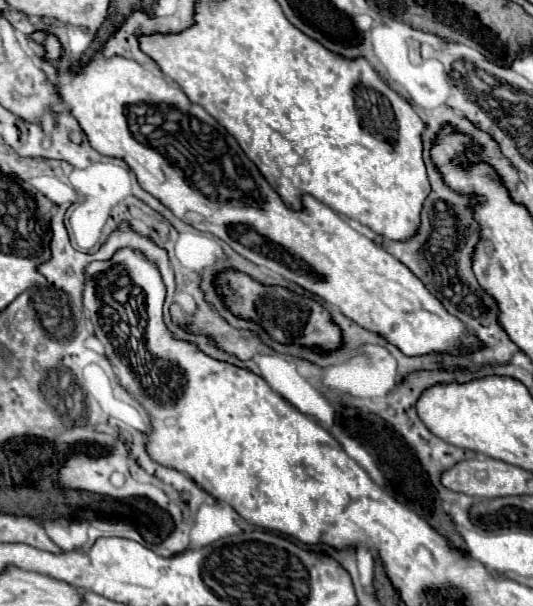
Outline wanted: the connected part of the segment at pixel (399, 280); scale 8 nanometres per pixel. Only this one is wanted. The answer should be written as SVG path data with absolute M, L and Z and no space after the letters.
M94 56L84 66L74 64L66 70L56 68L54 80L60 98L82 126L90 146L104 156L122 158L134 170L140 186L162 200L162 204L166 204L180 220L202 232L214 234L250 262L314 292L360 326L384 334L386 340L398 346L406 356L418 356L432 350L456 352L458 346L478 346L476 338L466 332L466 326L448 314L438 298L434 298L406 266L370 238L356 232L334 210L310 194L302 196L302 210L290 210L242 152L238 142L160 74L154 74L146 66L124 56Z

